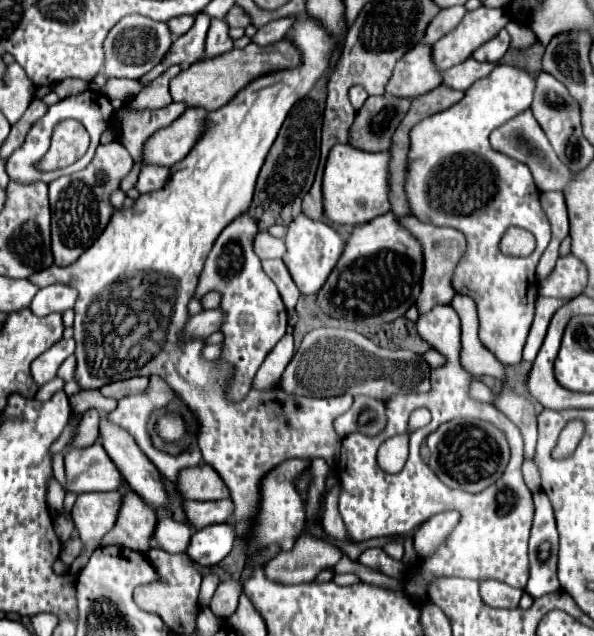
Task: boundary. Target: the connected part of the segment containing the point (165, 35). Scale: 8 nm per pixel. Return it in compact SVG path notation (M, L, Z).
M128 16L122 18L106 38L106 66L104 74L108 78L142 78L146 76L172 46L172 32L164 22L152 22L146 16Z

